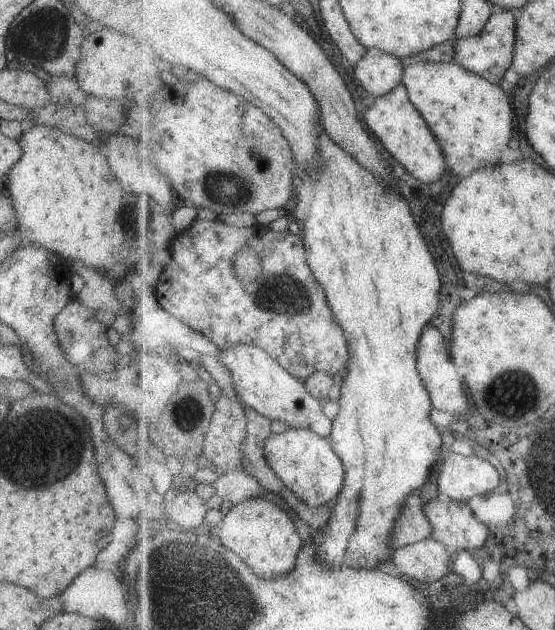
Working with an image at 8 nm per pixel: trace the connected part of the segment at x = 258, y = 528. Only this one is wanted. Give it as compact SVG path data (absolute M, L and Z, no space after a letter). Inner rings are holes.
M251 497L235 504L217 531L223 533L223 543L239 553L263 579L279 579L291 573L297 567L297 557L303 549L303 537L293 517L279 505L261 497Z

